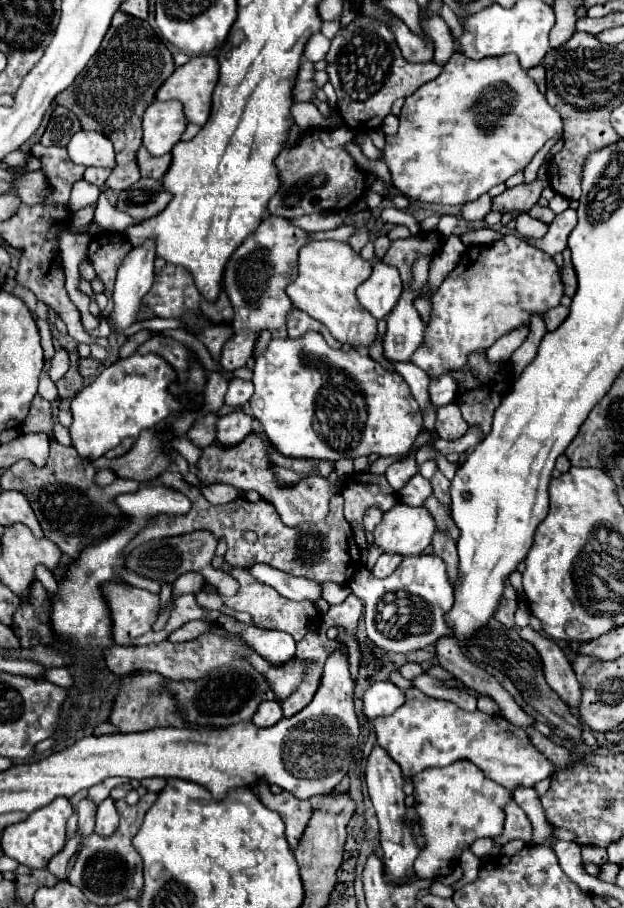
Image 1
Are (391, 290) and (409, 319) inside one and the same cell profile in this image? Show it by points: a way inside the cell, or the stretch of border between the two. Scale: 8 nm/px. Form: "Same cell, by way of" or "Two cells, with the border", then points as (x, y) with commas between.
Two cells, with the border (386, 319), (386, 317), (391, 313), (391, 310), (393, 310), (393, 308), (399, 303), (399, 298), (401, 298), (401, 294), (403, 293), (404, 289)

